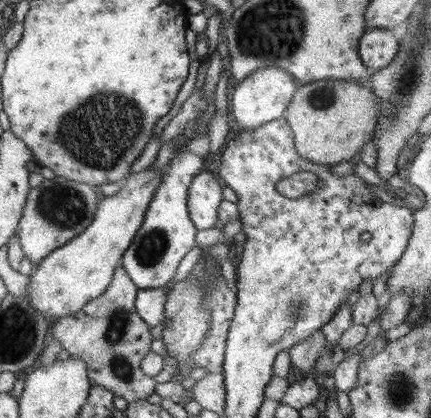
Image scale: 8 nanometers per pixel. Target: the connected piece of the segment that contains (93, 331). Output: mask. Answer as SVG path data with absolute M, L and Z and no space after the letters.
M119 264L106 290L88 302L79 312L60 317L50 324L49 338L57 338L70 356L86 363L87 375L98 386L127 402L146 399L155 392L154 377L144 374L141 362L151 351L150 326L136 313L135 300L139 288Z

